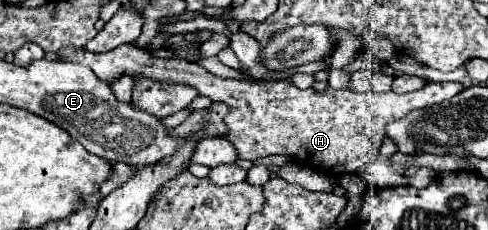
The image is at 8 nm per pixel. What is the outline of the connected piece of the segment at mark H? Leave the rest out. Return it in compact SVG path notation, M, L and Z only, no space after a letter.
M133 43L129 45L121 45L115 47L113 51L107 51L105 55L93 55L91 51L85 49L75 49L75 47L67 47L65 51L59 51L59 57L63 61L73 61L73 63L81 63L85 67L89 67L101 81L105 83L115 83L123 73L129 77L147 77L147 79L157 79L157 81L165 81L165 83L185 83L195 87L201 95L207 95L211 101L223 101L229 103L231 113L225 117L227 123L227 139L235 145L237 153L241 159L247 161L257 161L261 157L267 155L291 155L297 161L301 161L303 167L341 167L345 173L355 173L359 169L363 169L369 161L373 161L379 155L379 147L385 139L385 125L401 119L403 115L407 115L413 109L423 109L441 101L451 99L453 95L457 95L461 89L465 89L461 83L427 83L423 89L413 91L413 93L357 93L351 89L333 89L327 87L325 91L315 91L315 89L299 89L295 87L289 79L281 79L281 81L267 81L267 83L247 83L247 81L235 81L235 79L221 79L209 71L205 71L203 67L189 63L185 59L161 59L157 57L153 51L149 49L141 49L135 47Z

